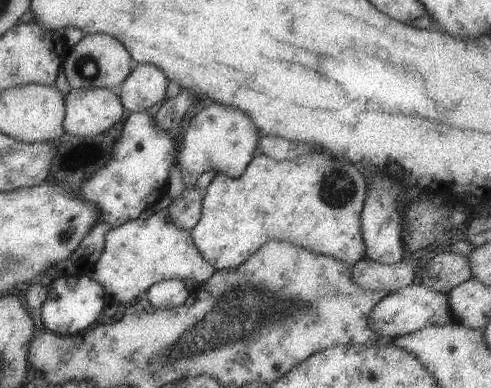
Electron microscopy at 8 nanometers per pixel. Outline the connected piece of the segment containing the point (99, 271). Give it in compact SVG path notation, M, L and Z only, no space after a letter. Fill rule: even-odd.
M163 209L147 219L131 219L107 231L103 250L85 268L85 275L99 283L107 302L128 305L156 282L172 278L193 279L199 285L207 281L215 271L215 267L207 263L204 255L199 255L189 230L175 227L171 219L167 218L167 210Z

